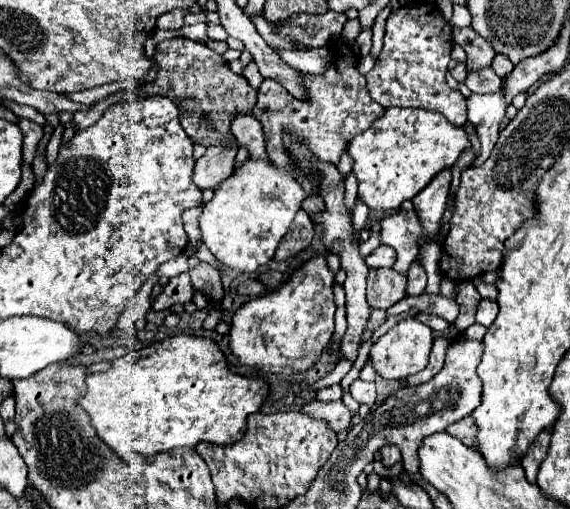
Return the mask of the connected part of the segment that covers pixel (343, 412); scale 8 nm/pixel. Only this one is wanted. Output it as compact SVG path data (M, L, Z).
M312 401L312 403L304 405L302 413L326 421L330 425L330 429L334 429L336 433L352 429L352 413L348 411L348 407L342 401L330 401L330 403Z

